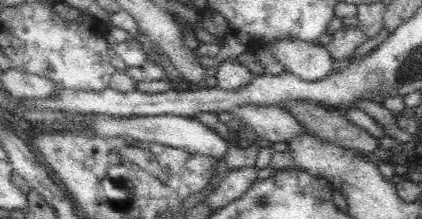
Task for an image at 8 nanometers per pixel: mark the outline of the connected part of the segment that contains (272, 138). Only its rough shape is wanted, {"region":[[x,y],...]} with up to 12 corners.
{"region":[[243,106],[230,112],[265,143],[289,143],[306,132],[281,106]]}

